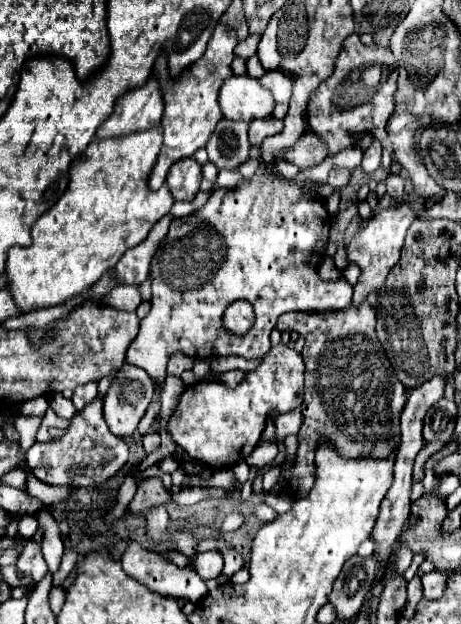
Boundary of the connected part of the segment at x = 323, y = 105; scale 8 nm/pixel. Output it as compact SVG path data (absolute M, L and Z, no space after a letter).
M357 34L345 38L333 74L319 84L309 100L309 124L327 140L331 154L349 148L351 138L363 132L373 134L382 147L391 148L385 124L393 112L397 76L397 62L389 48L381 48L379 44L365 46L359 42Z

